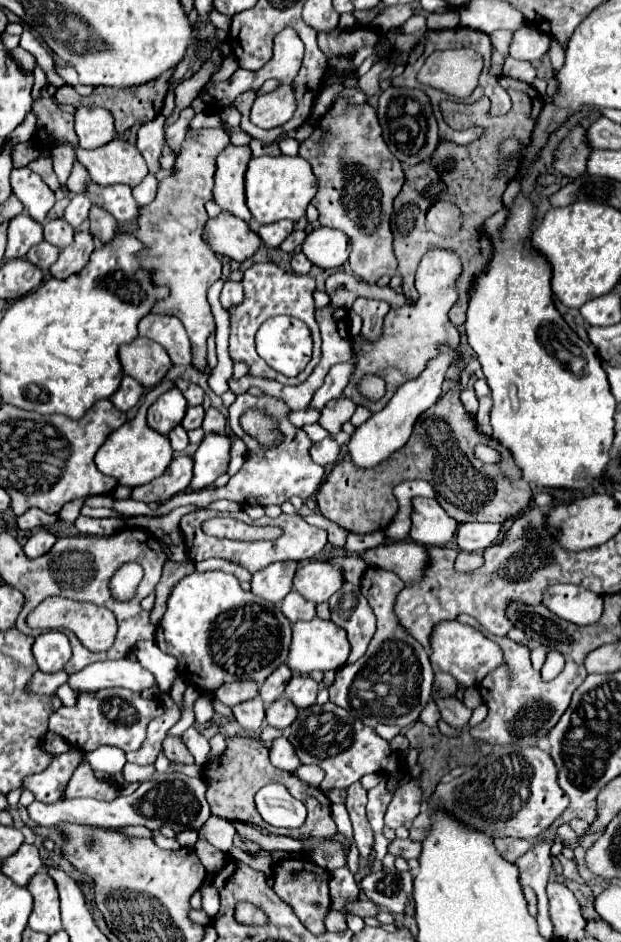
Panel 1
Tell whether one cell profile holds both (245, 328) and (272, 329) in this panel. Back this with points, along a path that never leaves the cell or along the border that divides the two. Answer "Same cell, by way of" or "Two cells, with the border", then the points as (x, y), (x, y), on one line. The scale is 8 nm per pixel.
Two cells, with the border (312, 335), (309, 327), (304, 325), (302, 320), (287, 315), (276, 315), (274, 318), (269, 318), (261, 324), (259, 331), (256, 333)

